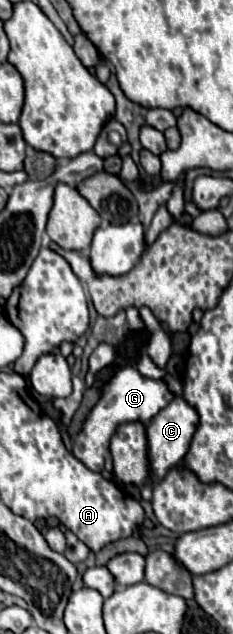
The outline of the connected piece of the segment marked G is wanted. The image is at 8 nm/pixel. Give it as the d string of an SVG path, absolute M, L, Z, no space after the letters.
M120 365L120 369L116 369L116 373L106 381L100 401L94 405L94 409L86 417L82 431L76 435L72 453L88 469L102 471L104 469L104 457L110 451L110 439L112 439L116 427L120 423L128 423L128 421L144 421L144 425L148 425L152 421L152 417L160 409L164 409L172 399L174 399L174 395L164 381L148 379L148 377L140 375L138 369L134 369L130 365Z

